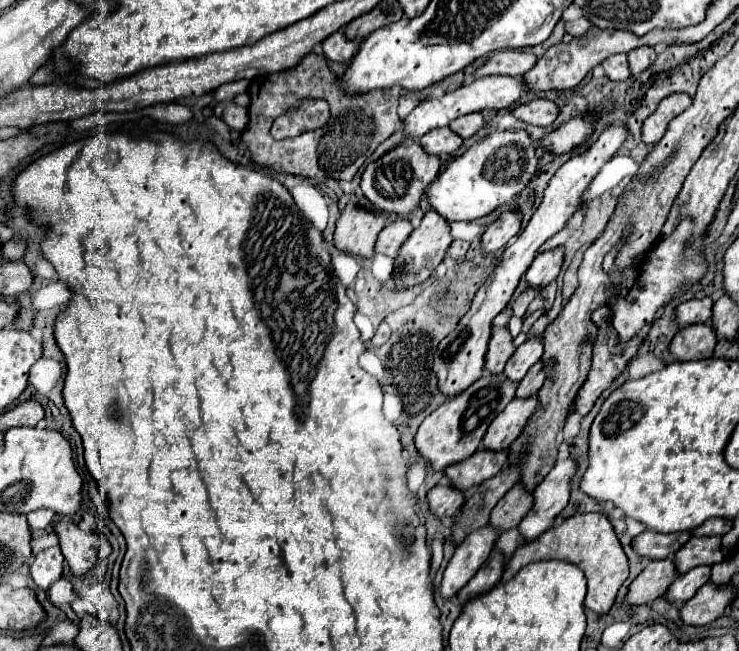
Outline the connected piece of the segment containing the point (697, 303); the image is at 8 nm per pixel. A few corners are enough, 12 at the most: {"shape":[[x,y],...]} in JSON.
{"shape":[[691,299],[677,307],[679,325],[707,323],[713,299]]}

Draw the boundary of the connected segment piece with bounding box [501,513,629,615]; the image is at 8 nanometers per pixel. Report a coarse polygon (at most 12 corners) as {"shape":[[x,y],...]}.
{"shape":[[603,513],[573,515],[521,545],[501,581],[561,559],[587,577],[585,607],[603,615],[629,575]]}

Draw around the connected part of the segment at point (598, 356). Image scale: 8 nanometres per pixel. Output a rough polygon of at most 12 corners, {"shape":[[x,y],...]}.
{"shape":[[599,307],[591,369],[573,411],[585,417],[637,355],[641,337],[617,341],[611,309]]}

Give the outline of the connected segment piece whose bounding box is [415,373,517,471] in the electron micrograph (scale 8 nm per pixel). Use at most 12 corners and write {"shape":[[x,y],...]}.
{"shape":[[483,373],[421,423],[435,471],[481,449],[517,383]]}

